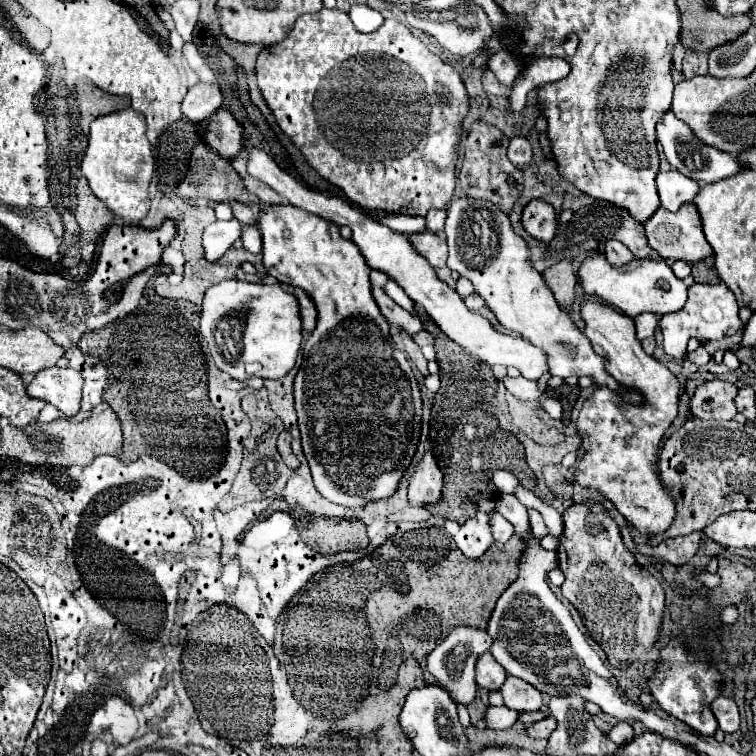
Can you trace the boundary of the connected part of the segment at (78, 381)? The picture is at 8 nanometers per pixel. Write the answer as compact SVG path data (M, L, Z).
M50 367L36 373L32 383L26 387L26 393L58 407L66 417L74 417L80 409L82 385L84 381L78 371Z

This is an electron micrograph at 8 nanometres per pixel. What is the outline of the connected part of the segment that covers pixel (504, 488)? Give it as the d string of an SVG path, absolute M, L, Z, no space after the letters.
M496 471L492 481L494 481L494 485L498 487L500 493L514 493L516 487L518 487L518 479L508 471Z

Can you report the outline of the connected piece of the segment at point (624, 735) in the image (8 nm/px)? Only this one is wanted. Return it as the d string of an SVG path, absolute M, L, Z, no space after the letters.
M620 721L620 723L616 723L616 725L612 727L612 731L608 733L608 737L610 737L616 745L624 745L624 743L632 741L632 737L634 737L632 725L626 723L626 721Z

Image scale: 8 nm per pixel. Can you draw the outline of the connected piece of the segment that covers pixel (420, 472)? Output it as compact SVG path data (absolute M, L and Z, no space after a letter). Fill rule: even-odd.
M431 449L425 451L421 463L417 466L410 485L408 499L414 507L426 507L430 503L438 503L442 495L442 471Z

